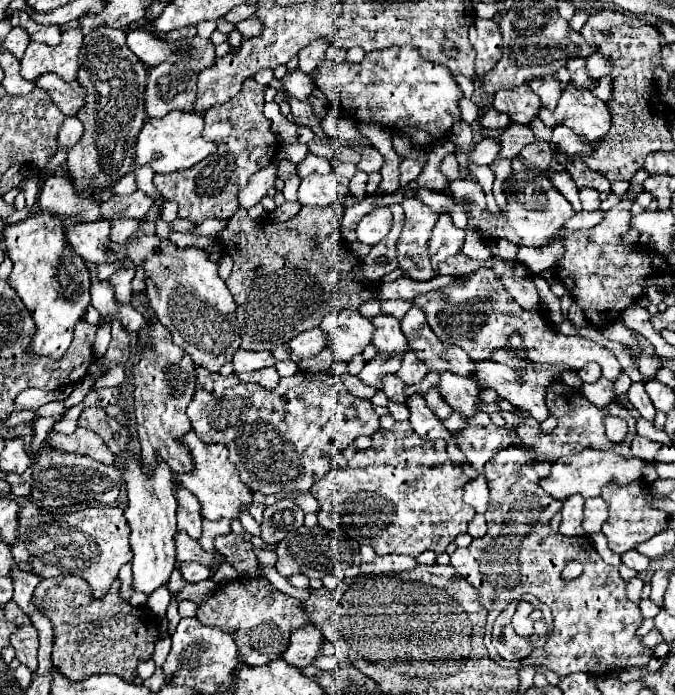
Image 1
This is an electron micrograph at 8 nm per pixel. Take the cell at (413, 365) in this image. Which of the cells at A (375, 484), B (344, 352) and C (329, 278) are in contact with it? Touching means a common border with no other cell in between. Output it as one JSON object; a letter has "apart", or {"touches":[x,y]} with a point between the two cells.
{"A":"apart","B":"apart","C":"apart"}

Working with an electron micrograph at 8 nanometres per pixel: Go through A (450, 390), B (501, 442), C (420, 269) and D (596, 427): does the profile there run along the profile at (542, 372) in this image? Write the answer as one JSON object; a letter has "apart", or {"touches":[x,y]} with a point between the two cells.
{"A":{"touches":[477,383]},"B":"apart","C":"apart","D":{"touches":[547,394]}}

